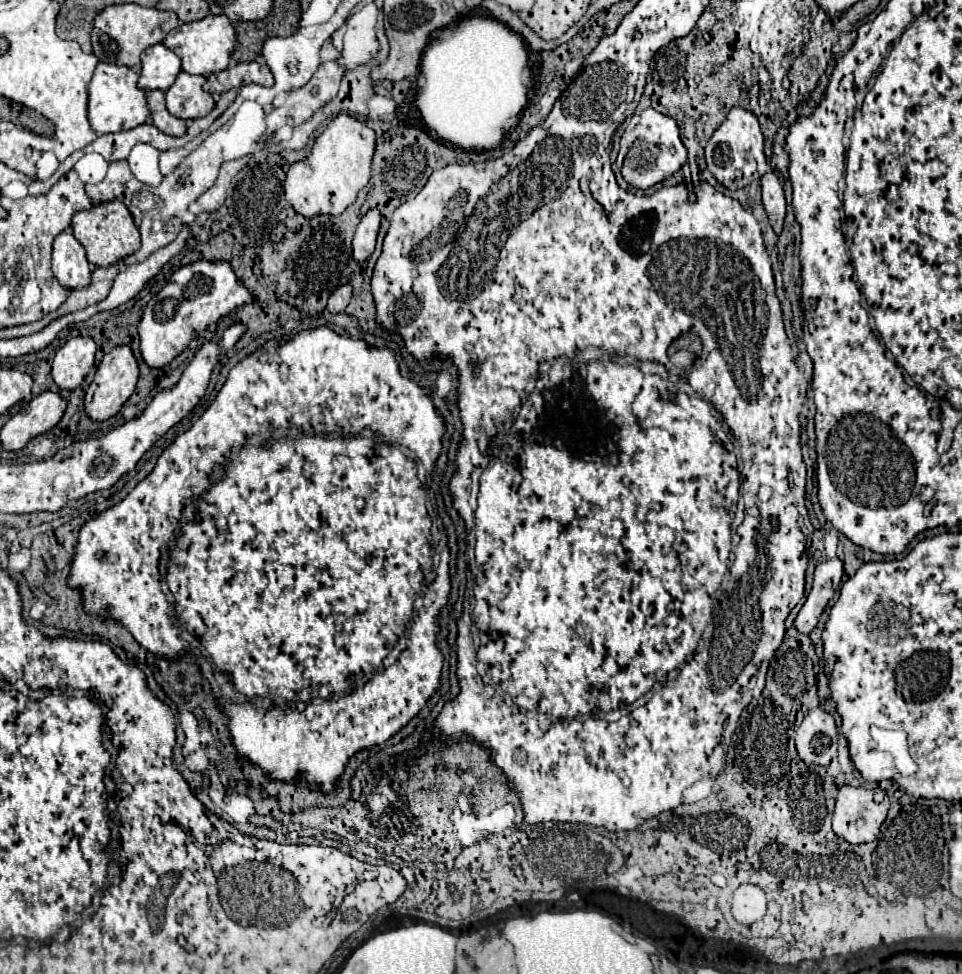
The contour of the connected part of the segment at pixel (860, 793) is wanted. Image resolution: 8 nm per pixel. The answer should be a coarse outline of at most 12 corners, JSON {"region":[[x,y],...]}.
{"region":[[844,785],[832,829],[850,845],[876,839],[890,801]]}

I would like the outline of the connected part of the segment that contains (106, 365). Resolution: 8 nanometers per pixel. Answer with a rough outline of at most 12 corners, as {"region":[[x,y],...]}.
{"region":[[128,345],[104,355],[84,395],[92,421],[114,417],[138,381]]}

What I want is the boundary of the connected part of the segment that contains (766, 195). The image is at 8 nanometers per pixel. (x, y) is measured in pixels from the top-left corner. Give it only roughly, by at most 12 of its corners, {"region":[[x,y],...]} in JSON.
{"region":[[762,177],[762,202],[777,236],[782,232],[786,199],[778,177]]}

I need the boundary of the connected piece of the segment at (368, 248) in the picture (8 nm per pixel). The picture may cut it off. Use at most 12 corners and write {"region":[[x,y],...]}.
{"region":[[378,209],[362,217],[354,233],[352,257],[362,263],[372,255],[380,229]]}

